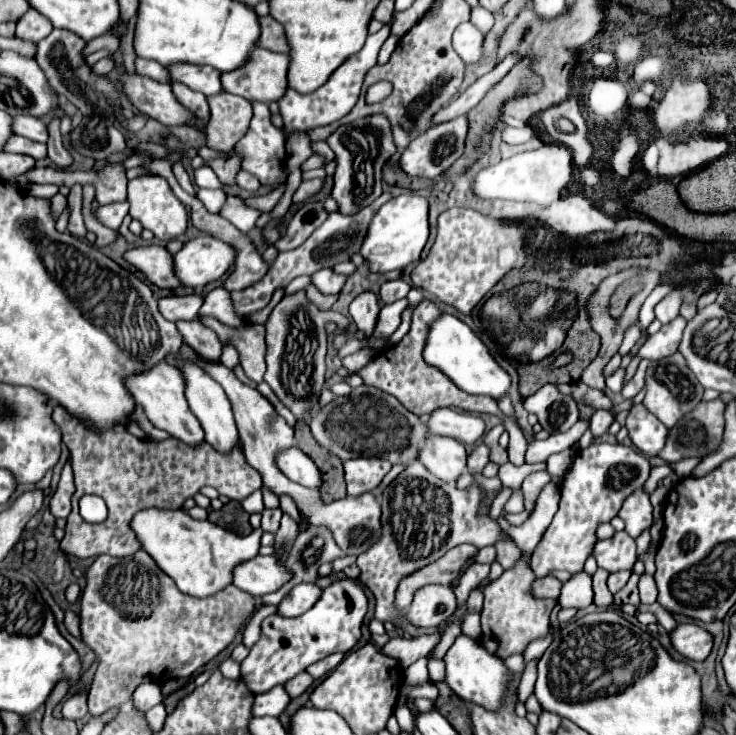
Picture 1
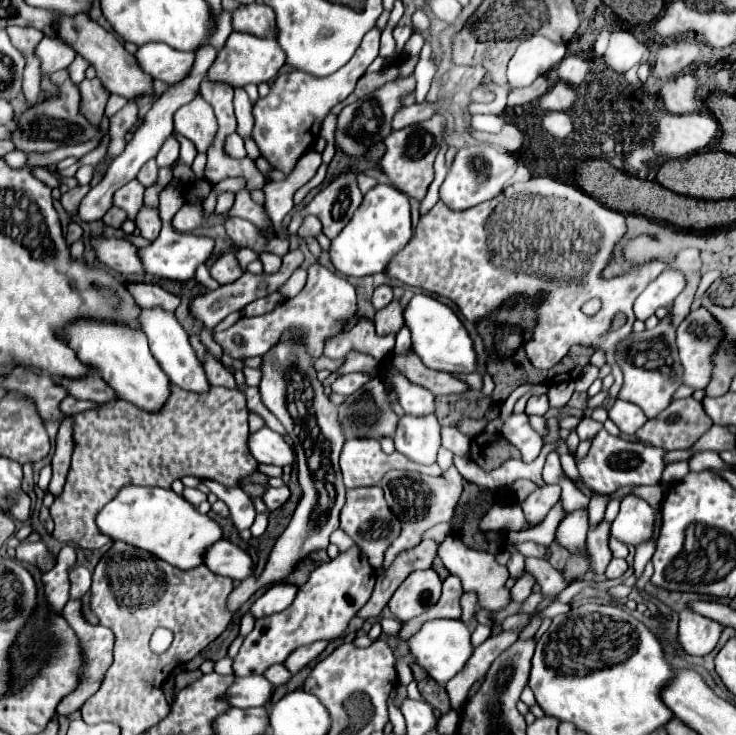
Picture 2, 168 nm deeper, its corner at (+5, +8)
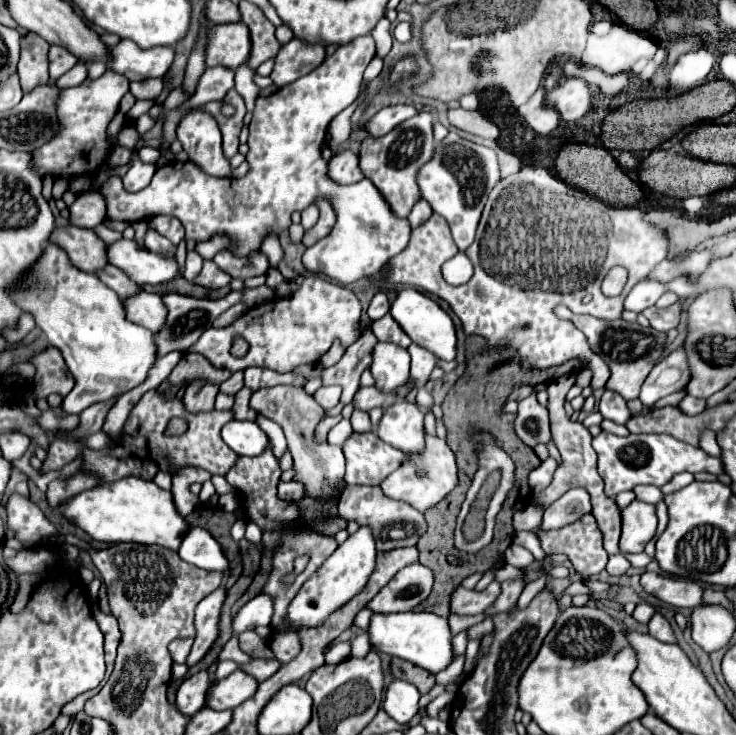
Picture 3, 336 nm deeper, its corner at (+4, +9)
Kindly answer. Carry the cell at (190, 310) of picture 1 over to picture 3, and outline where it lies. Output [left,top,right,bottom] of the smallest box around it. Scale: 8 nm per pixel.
[96,264,140,298]

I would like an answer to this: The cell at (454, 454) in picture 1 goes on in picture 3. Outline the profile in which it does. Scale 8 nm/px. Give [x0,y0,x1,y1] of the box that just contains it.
[378,402,424,452]

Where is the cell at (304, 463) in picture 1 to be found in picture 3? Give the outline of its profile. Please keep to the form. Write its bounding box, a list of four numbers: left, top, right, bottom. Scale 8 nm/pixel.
[222,420,268,456]

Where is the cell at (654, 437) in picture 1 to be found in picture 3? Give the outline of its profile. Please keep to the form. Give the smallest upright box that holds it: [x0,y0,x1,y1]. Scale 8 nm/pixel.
[598,390,632,424]

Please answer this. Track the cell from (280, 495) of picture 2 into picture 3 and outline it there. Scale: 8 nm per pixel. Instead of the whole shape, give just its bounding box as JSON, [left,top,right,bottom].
[278,480,306,500]

